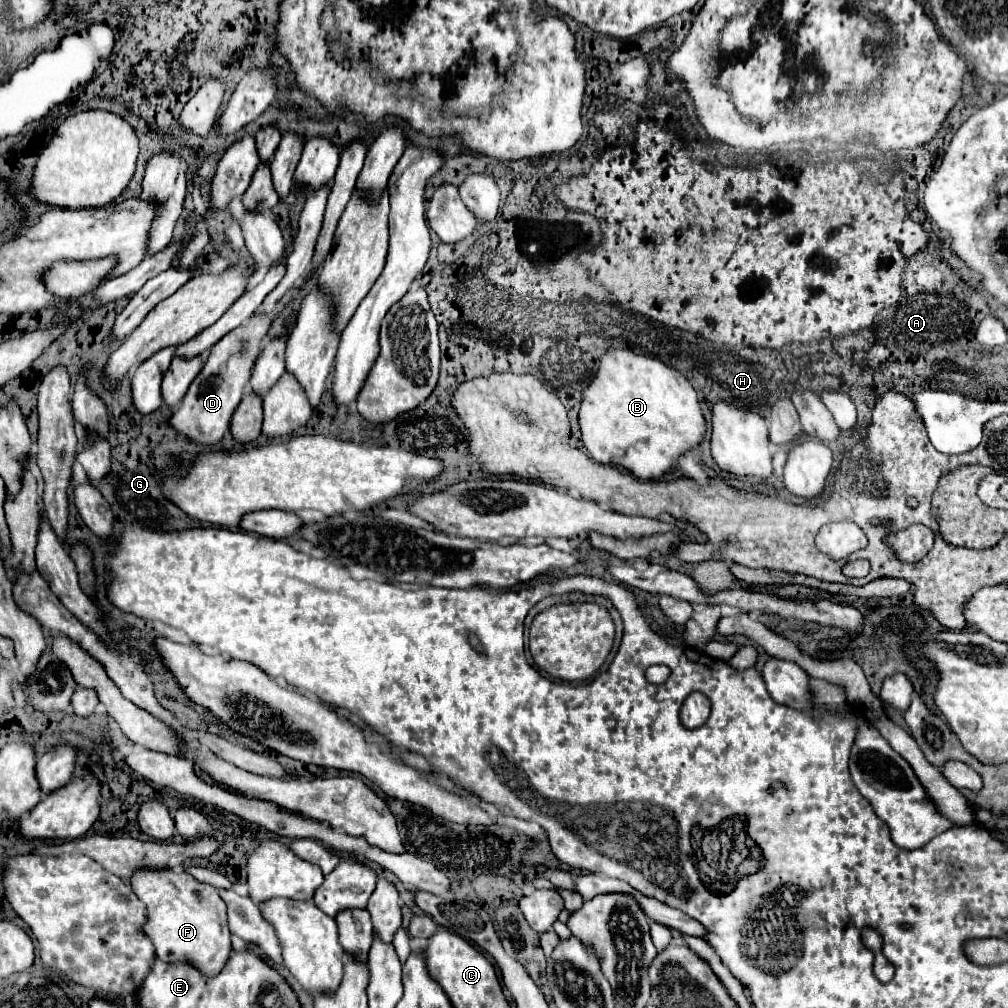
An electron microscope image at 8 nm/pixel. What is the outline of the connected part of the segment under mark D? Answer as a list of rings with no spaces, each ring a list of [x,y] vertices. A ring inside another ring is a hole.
[[[252,315],[246,323],[224,335],[212,349],[210,355],[202,367],[202,371],[196,375],[192,385],[188,387],[180,407],[170,415],[168,425],[188,441],[194,441],[198,445],[212,447],[220,443],[224,433],[230,429],[230,419],[242,399],[244,387],[248,385],[250,371],[254,365],[254,359],[258,357],[258,347],[262,339],[266,337],[270,323],[274,317],[270,315]]]

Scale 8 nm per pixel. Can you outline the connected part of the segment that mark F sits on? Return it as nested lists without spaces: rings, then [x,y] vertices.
[[[168,869],[136,871],[130,885],[148,909],[146,933],[156,945],[158,959],[166,963],[190,959],[190,965],[204,977],[214,977],[222,971],[232,951],[232,939],[226,923],[226,903],[222,903],[216,887],[200,883],[190,873],[174,873]]]

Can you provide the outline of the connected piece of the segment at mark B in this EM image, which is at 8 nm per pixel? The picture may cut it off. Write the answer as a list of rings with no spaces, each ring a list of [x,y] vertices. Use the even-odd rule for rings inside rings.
[[[610,351],[602,357],[598,375],[582,397],[580,427],[592,459],[624,467],[644,481],[658,481],[676,471],[678,457],[700,447],[706,435],[706,419],[686,377],[658,359],[632,351]]]

